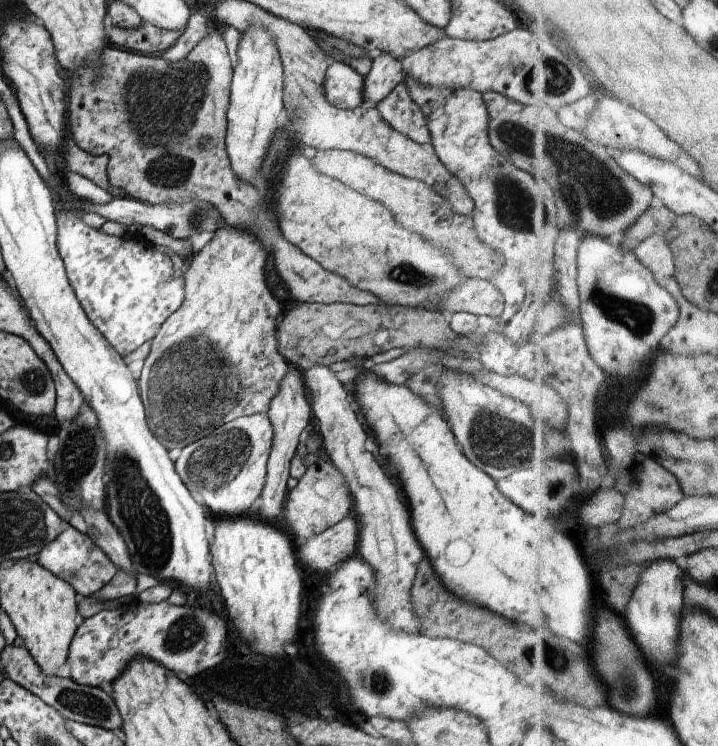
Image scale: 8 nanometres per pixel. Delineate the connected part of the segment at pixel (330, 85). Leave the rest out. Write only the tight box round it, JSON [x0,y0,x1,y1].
[325,60,364,110]

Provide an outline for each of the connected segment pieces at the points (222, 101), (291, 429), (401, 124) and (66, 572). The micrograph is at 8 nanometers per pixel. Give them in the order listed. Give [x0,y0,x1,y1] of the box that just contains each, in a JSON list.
[[68,16,382,305],[252,366,312,522],[374,81,431,144],[38,525,118,597]]

